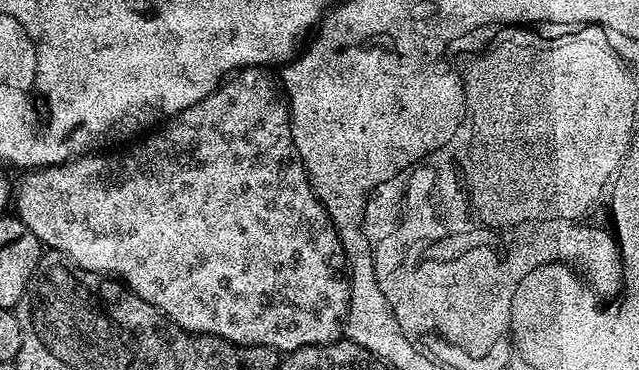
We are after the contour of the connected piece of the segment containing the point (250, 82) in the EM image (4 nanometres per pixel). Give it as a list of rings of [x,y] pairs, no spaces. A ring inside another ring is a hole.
[[[247,68],[241,71],[237,76],[223,81],[222,85],[219,86],[217,90],[213,90],[207,98],[200,100],[196,104],[192,104],[192,108],[184,108],[184,112],[180,112],[172,118],[165,119],[161,125],[151,129],[145,136],[139,137],[137,140],[123,145],[121,147],[122,151],[120,151],[119,154],[110,154],[114,152],[87,152],[79,157],[70,159],[68,162],[62,162],[59,166],[43,166],[41,168],[27,169],[25,173],[23,173],[26,175],[23,176],[22,183],[20,183],[19,186],[17,183],[16,186],[16,206],[18,202],[16,217],[34,233],[43,247],[63,254],[63,256],[70,259],[70,261],[75,262],[80,268],[91,270],[97,274],[113,276],[117,281],[123,283],[126,289],[133,292],[136,296],[140,296],[140,300],[152,304],[158,311],[165,314],[167,318],[173,320],[176,325],[190,331],[192,334],[214,334],[217,338],[223,338],[224,340],[235,342],[241,346],[270,346],[279,352],[299,350],[305,346],[323,346],[329,342],[339,341],[339,339],[343,337],[346,314],[350,310],[350,280],[348,277],[346,253],[342,251],[340,236],[336,232],[336,228],[332,224],[332,220],[328,216],[324,204],[314,194],[314,189],[308,180],[304,164],[296,152],[294,141],[292,140],[292,128],[290,127],[290,107],[284,97],[283,91],[280,89],[279,83],[276,81],[275,75],[273,78],[270,74],[273,73],[266,68]]]

